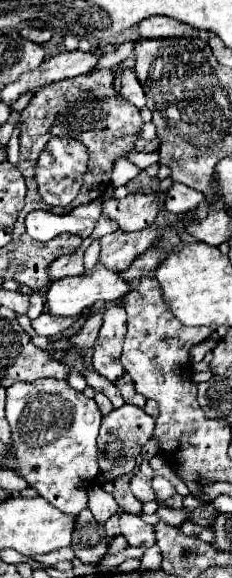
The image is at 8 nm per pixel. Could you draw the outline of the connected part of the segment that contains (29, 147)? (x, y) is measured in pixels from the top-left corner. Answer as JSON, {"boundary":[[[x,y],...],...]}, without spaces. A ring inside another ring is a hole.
{"boundary":[[[95,70],[85,76],[51,82],[31,98],[29,106],[21,114],[21,162],[17,168],[23,172],[27,182],[33,184],[37,160],[53,136],[81,140],[89,152],[83,192],[79,192],[79,196],[67,208],[51,208],[55,214],[67,214],[75,206],[91,202],[107,190],[115,160],[135,152],[135,142],[141,134],[141,128],[143,118],[139,108],[135,108],[131,102],[125,102],[115,90],[115,76],[111,70]]]}

